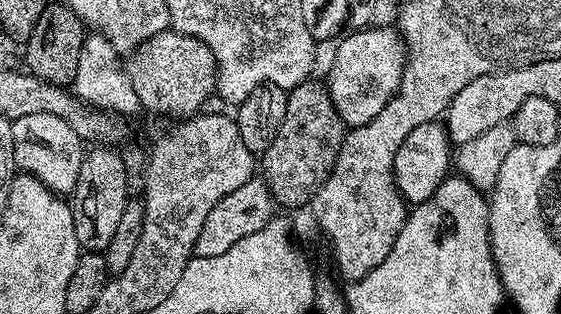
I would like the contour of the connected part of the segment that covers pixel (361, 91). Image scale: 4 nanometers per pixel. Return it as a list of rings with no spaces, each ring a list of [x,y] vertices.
[[[389,26],[382,30],[366,28],[346,33],[333,54],[327,85],[335,112],[339,112],[346,127],[362,126],[379,116],[399,88],[405,71],[405,43],[401,41],[400,33]]]

